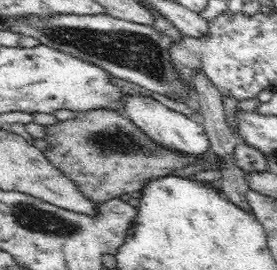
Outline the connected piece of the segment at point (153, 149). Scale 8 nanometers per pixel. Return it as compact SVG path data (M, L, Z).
M107 108L78 112L75 118L45 129L44 140L49 143L49 149L42 152L85 197L99 205L114 197L123 197L125 193L142 191L144 183L165 175L175 176L179 169L187 169L189 165L199 167L199 156L191 157L157 144L132 125L123 113Z

